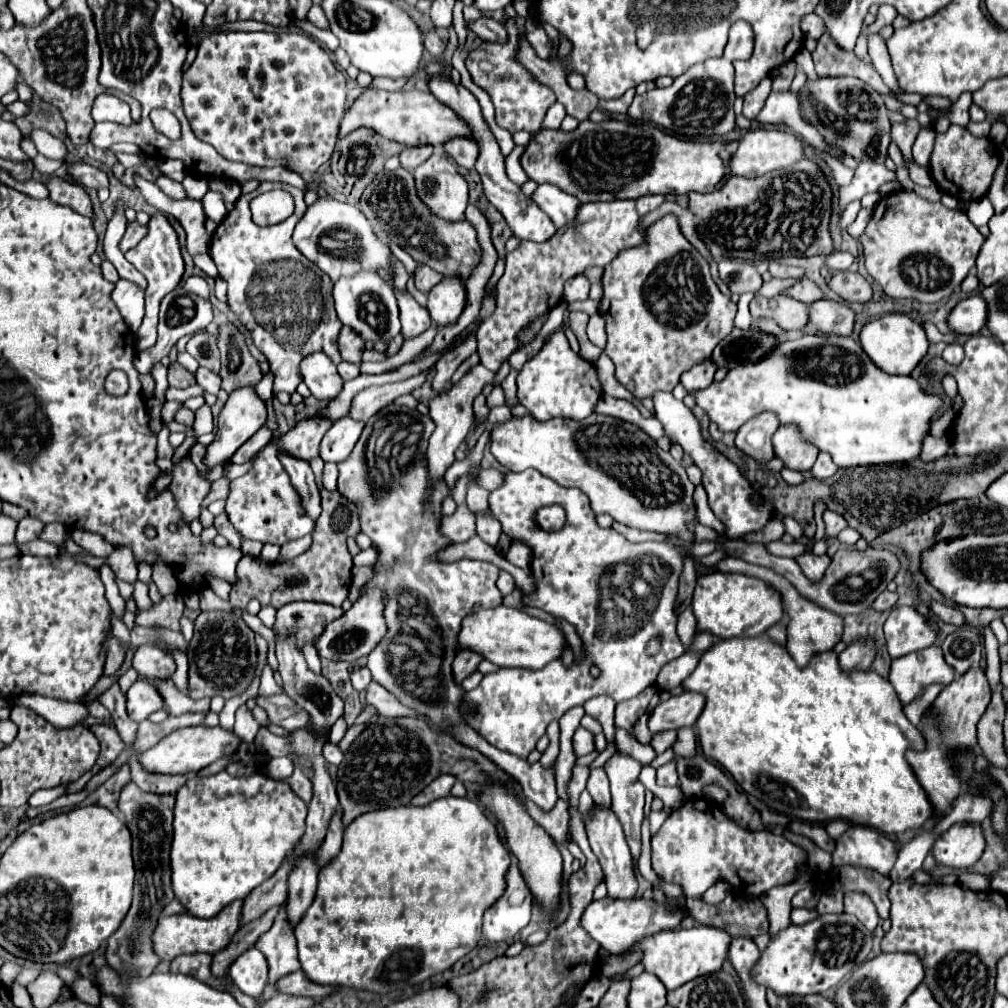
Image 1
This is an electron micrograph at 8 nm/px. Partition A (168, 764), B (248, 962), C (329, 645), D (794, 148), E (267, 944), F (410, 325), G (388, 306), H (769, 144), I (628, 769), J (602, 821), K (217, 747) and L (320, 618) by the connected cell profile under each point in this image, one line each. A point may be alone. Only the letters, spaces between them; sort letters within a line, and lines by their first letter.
A K
B
C
D H
E
F
G
I
J
L

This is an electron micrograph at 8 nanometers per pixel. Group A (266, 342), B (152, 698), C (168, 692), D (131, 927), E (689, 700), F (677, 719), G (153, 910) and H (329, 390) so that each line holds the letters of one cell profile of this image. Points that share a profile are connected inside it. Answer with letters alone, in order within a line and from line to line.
A
B
C
D G
E F
H

